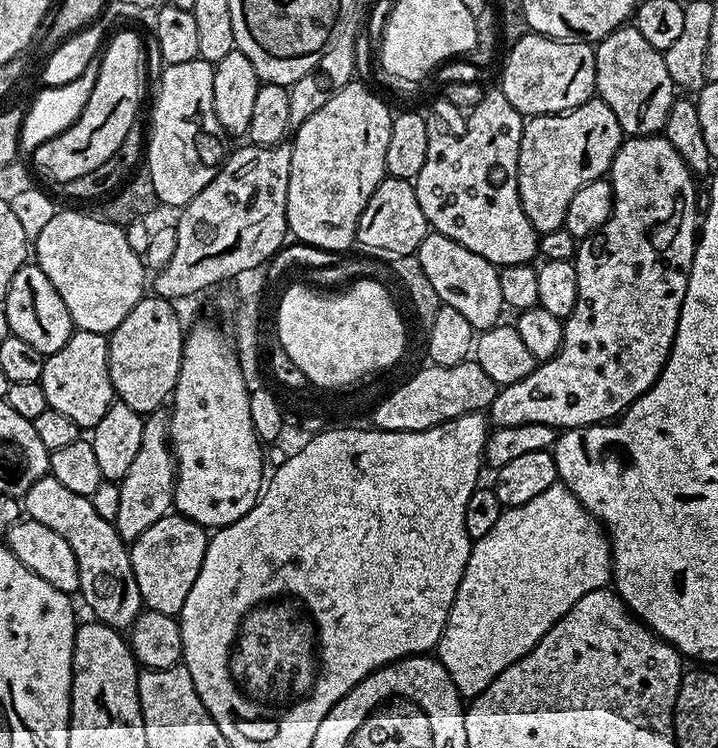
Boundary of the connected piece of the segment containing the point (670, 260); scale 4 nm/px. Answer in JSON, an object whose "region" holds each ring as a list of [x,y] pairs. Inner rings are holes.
{"region":[[[663,134],[654,136],[633,136],[625,139],[620,145],[618,154],[614,158],[610,169],[610,183],[612,185],[612,213],[610,218],[598,231],[591,236],[583,237],[579,241],[574,257],[576,273],[578,274],[578,302],[574,310],[564,321],[564,337],[562,346],[555,356],[537,363],[536,368],[522,382],[503,385],[497,391],[490,409],[490,420],[496,428],[509,428],[523,424],[545,424],[557,430],[569,428],[585,428],[587,424],[603,424],[611,422],[629,408],[660,376],[674,342],[674,334],[678,330],[678,318],[682,314],[682,302],[686,298],[686,286],[690,278],[690,270],[696,253],[698,239],[698,212],[696,216],[696,184],[694,173],[686,166],[682,154],[670,146],[670,142]]]}

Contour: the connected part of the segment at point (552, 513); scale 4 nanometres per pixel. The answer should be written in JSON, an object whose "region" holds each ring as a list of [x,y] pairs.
{"region":[[[557,482],[522,506],[504,508],[494,530],[474,541],[458,594],[440,635],[438,659],[446,666],[461,697],[480,696],[506,666],[521,660],[570,611],[582,594],[609,587],[611,579],[612,545],[606,529],[584,509],[565,484]]]}

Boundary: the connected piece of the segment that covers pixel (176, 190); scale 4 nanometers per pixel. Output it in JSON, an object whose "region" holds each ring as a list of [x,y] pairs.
{"region":[[[197,58],[197,59],[191,60],[190,62],[178,62],[177,64],[169,64],[163,70],[165,72],[162,73],[160,76],[160,89],[158,89],[156,92],[156,105],[154,105],[152,108],[152,128],[150,124],[150,131],[147,133],[147,136],[146,136],[146,164],[148,160],[148,168],[146,168],[146,174],[154,182],[154,190],[156,191],[157,201],[159,201],[161,205],[169,204],[169,206],[172,207],[173,210],[179,210],[183,208],[184,205],[189,204],[189,202],[191,202],[193,198],[195,198],[196,195],[199,194],[200,191],[203,190],[203,188],[206,187],[208,183],[210,183],[211,180],[213,180],[213,178],[216,177],[216,172],[218,171],[218,169],[220,169],[220,165],[223,164],[226,159],[226,151],[224,152],[224,140],[226,141],[226,133],[223,126],[221,126],[220,123],[218,122],[218,114],[214,114],[214,67],[213,65],[207,64],[204,60]]]}

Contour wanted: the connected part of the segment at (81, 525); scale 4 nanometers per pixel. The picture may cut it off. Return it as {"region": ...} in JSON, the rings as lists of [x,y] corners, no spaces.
{"region":[[[51,474],[38,478],[22,498],[27,519],[42,522],[50,530],[62,534],[78,561],[79,595],[83,597],[99,623],[117,630],[127,630],[140,617],[142,601],[134,578],[131,553],[127,543],[117,534],[115,525],[99,517],[91,499],[66,489]]]}

